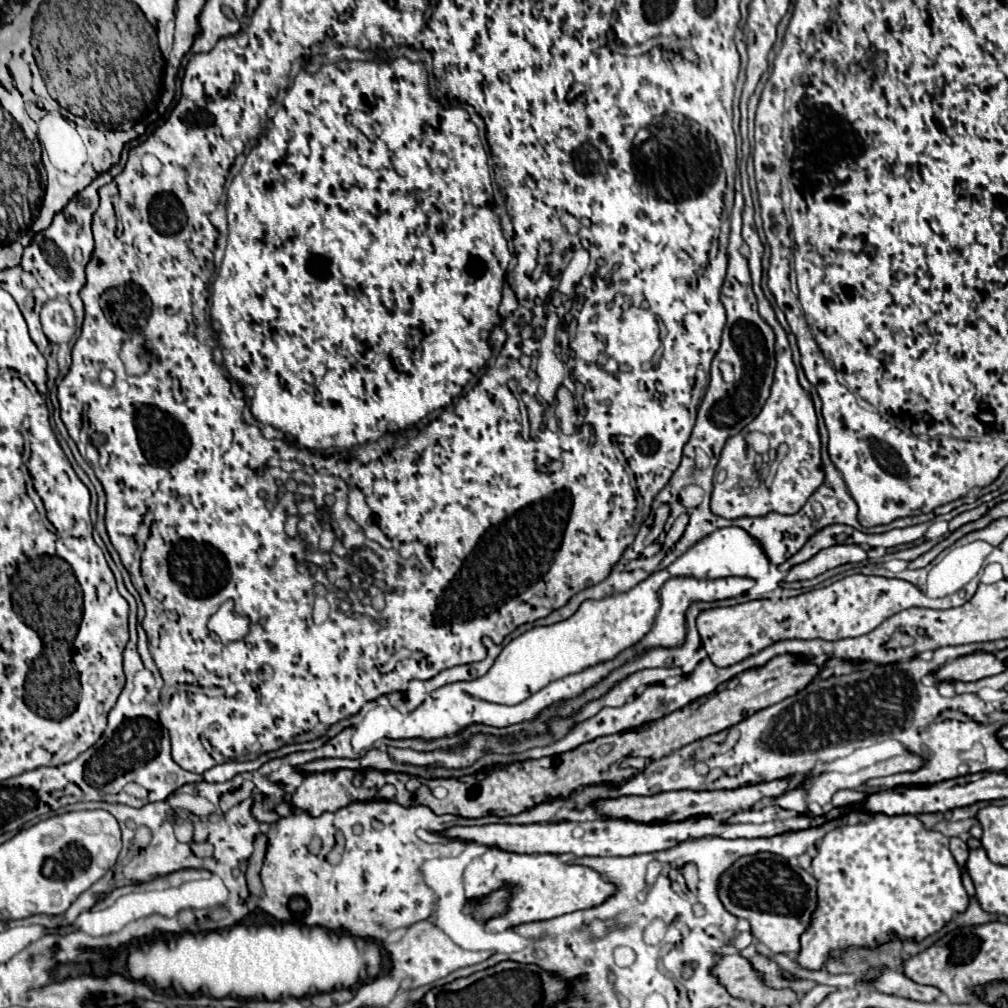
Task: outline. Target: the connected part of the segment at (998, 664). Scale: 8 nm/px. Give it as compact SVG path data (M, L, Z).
M969 654L959 656L935 672L937 682L975 682L987 676L995 676L1005 670L1005 664L993 654Z

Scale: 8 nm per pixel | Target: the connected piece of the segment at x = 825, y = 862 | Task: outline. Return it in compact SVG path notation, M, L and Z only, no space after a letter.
M875 814L869 822L831 830L813 858L813 876L817 878L817 912L807 932L801 936L799 964L811 970L821 968L833 948L867 946L875 948L893 936L923 940L941 930L957 912L969 904L967 890L961 884L961 872L949 852L949 838L941 832L927 830L917 816Z

